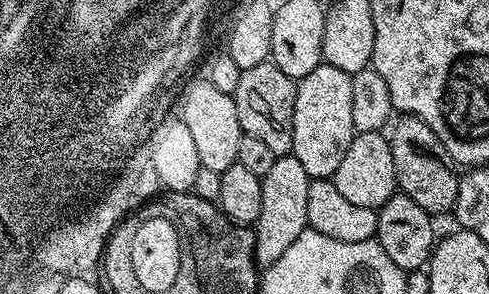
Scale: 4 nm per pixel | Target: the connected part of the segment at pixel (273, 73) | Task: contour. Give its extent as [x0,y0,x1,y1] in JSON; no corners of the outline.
[234,60,298,156]

